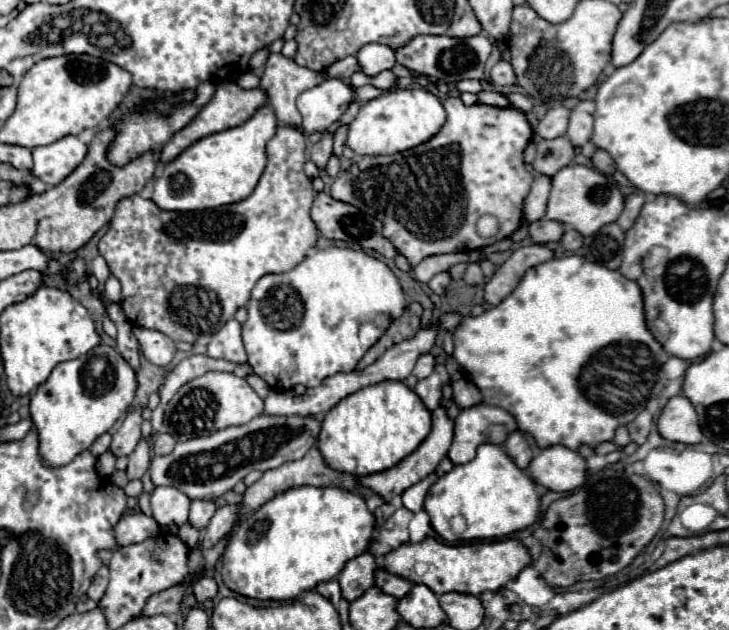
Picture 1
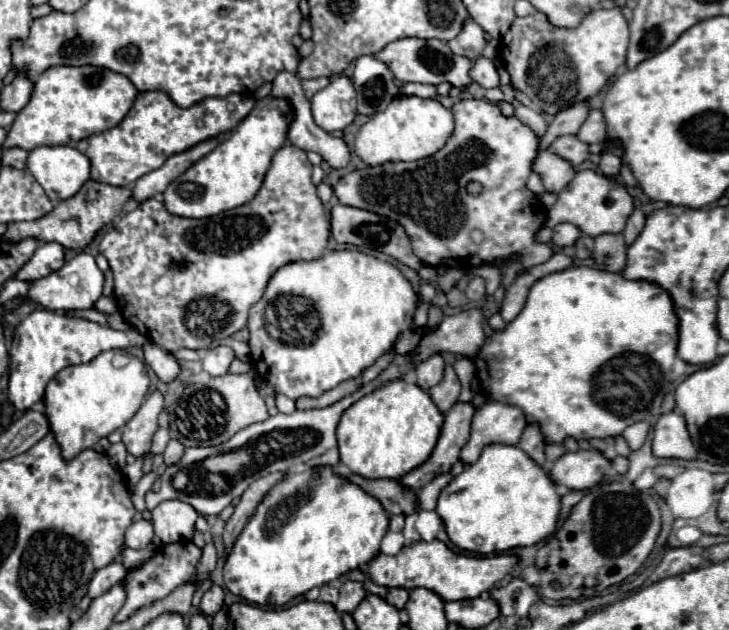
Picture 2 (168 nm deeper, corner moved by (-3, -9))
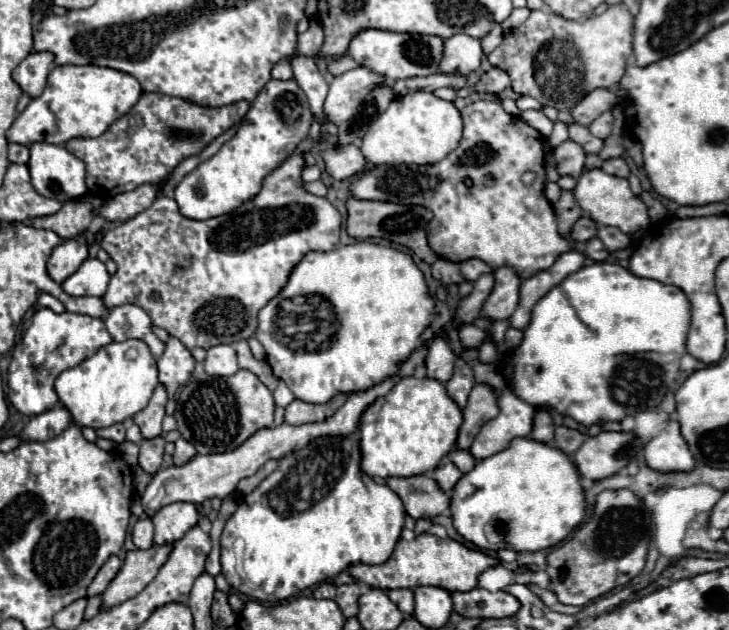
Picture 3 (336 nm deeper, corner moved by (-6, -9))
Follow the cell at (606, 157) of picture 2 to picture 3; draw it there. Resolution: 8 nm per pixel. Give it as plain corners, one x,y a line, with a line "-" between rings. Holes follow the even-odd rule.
612,158
612,160
606,160
602,164
602,170
606,174
614,174
614,176
622,176
622,178
628,178
630,170
628,170
628,164
622,160
622,158

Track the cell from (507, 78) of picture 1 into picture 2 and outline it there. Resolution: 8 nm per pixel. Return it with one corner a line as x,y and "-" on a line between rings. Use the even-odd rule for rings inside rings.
483,56
477,58
475,66
471,68
471,82
477,82
485,88
497,88
499,86
499,76
497,76
493,60
483,58

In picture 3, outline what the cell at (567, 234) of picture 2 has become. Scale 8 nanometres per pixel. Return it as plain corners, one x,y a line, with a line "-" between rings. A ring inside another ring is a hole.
582,216
582,218
572,226
570,238
576,240
576,242
588,242
590,238
596,236
596,230
598,230
598,224
592,222
588,216

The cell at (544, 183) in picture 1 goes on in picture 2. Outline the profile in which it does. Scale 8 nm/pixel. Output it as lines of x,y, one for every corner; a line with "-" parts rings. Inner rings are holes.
541,150
539,156
533,162
533,170
543,178
545,190
549,192
561,192
567,182
575,176
575,168
565,158
559,158
557,154
551,154
549,150

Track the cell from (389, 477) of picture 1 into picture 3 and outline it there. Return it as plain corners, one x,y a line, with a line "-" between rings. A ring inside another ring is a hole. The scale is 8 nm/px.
476,384
470,392
468,404
462,410
464,414
464,422
460,426
458,432
458,440
456,440
456,448
458,450
468,450
470,444
474,442
476,434
480,432
482,424
488,422
490,418
494,418
498,414
498,406
496,406
496,394
484,386
484,384

